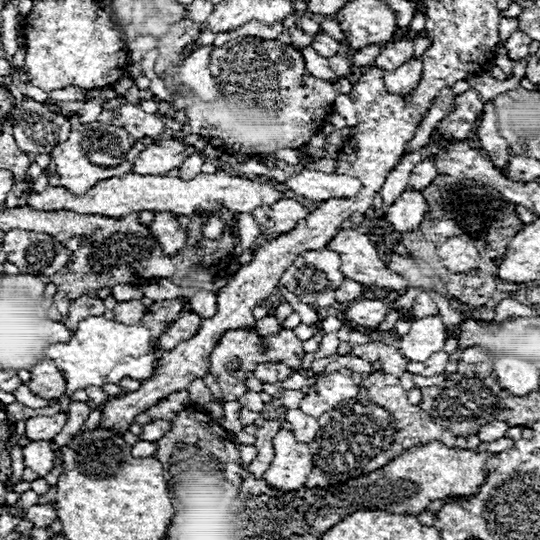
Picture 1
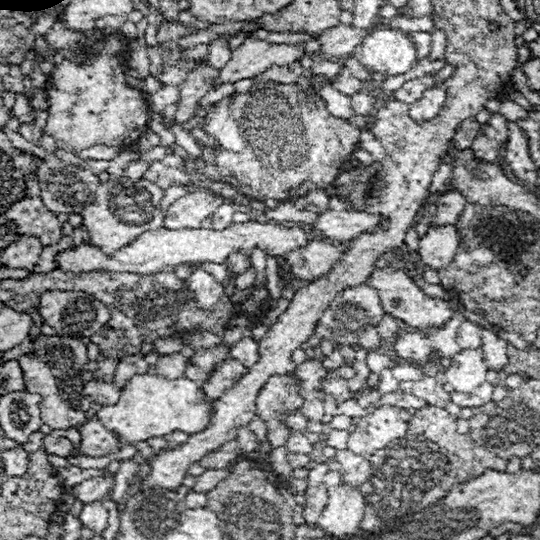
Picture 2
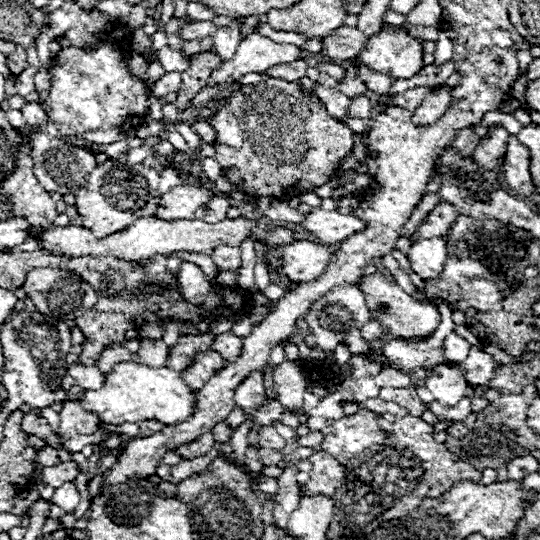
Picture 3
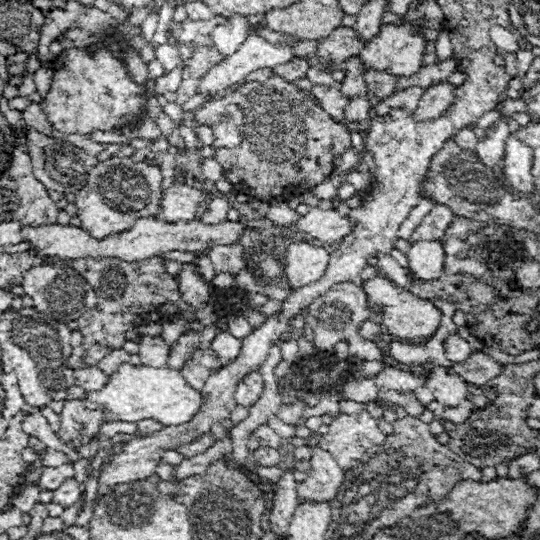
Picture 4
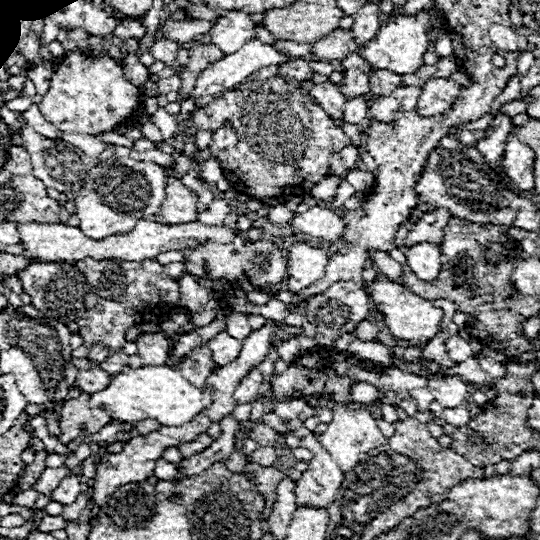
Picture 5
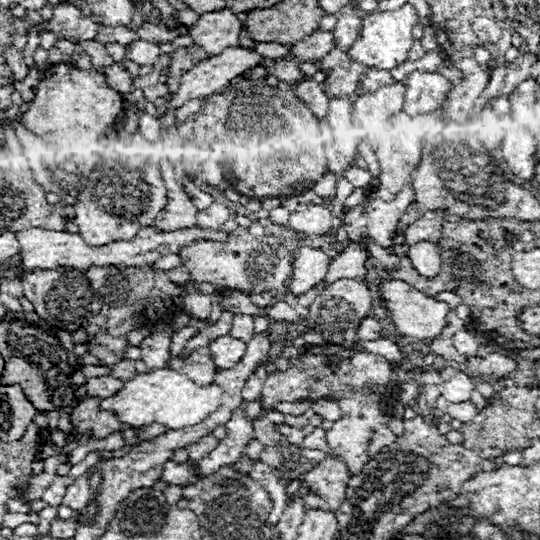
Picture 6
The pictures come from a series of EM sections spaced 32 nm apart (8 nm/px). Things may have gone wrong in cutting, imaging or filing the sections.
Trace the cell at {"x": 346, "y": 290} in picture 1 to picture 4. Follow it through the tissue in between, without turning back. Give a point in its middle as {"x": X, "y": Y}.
{"x": 370, "y": 331}

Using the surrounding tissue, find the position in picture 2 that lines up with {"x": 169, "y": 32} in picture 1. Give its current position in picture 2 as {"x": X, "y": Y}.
{"x": 189, "y": 83}

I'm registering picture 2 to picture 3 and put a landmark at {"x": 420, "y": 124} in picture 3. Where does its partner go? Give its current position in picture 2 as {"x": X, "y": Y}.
{"x": 419, "y": 116}

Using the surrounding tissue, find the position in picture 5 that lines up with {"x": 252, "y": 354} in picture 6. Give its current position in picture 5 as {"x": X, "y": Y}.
{"x": 247, "y": 353}

